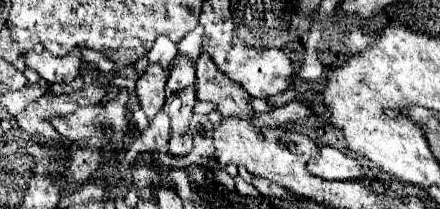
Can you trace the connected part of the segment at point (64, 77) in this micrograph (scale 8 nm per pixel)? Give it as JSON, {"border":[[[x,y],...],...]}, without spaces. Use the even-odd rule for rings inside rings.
{"border":[[[75,45],[75,49],[71,49],[71,53],[63,57],[53,57],[51,53],[47,53],[47,49],[41,53],[29,51],[25,55],[25,63],[49,83],[67,83],[79,75],[79,69],[85,61],[83,59],[85,51],[87,49],[83,49],[83,45]]]}

